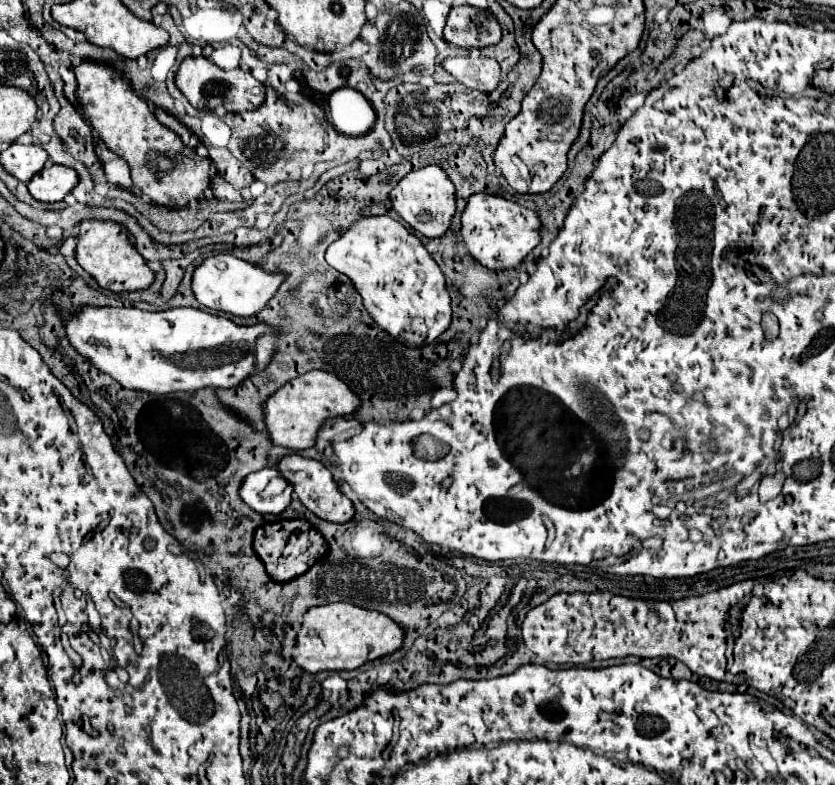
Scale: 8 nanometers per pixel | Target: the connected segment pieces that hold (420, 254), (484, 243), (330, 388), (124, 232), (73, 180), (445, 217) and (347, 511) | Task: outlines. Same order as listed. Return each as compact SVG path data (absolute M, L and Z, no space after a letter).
M363 216L355 224L351 224L351 228L327 248L325 260L329 266L349 276L349 280L361 294L365 308L371 310L375 324L379 324L379 328L383 328L387 334L397 336L399 332L407 330L407 332L421 334L423 338L433 342L437 336L441 336L449 328L451 296L447 290L445 276L439 270L433 256L421 244L421 240L413 232L409 232L401 222L389 216Z
M473 194L461 216L463 244L471 256L489 270L513 270L541 242L543 222L537 212L491 194Z
M311 370L287 382L275 396L265 402L265 422L273 444L289 450L307 450L317 444L317 434L325 420L355 414L361 408L361 398L331 372Z
M85 220L79 224L79 244L77 244L77 262L79 266L89 272L101 288L113 290L113 292L135 292L135 290L147 290L155 274L147 266L145 258L135 248L135 242L129 238L129 230L121 226L119 222L107 222L107 220Z
M53 164L49 168L43 168L43 172L37 172L35 178L31 178L31 182L27 186L29 186L29 192L35 200L59 202L77 184L79 184L79 176L73 168Z
M425 166L421 170L409 172L389 194L393 210L415 230L427 238L441 238L455 216L455 186L449 176L439 166Z
M293 454L293 456L285 456L277 470L283 474L283 478L293 484L293 490L295 494L299 496L299 500L315 514L319 516L321 520L327 520L327 522L335 522L335 524L345 524L349 520L353 520L355 516L355 506L353 502L341 492L339 484L333 480L333 474L317 460L309 460L309 458L303 458L299 454Z

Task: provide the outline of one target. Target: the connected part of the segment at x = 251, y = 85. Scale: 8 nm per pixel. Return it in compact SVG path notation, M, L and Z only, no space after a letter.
M203 56L185 58L179 64L179 70L175 74L175 84L185 94L185 98L191 102L191 106L195 106L195 108L215 110L217 106L225 106L227 112L239 114L239 112L255 110L265 102L265 84L255 80L251 72L243 72L241 68L221 70L219 66L215 66L211 60L207 60Z

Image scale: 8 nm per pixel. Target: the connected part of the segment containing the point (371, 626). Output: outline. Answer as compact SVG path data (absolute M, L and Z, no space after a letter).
M347 602L325 604L311 608L303 616L303 628L297 636L297 646L293 660L307 672L343 672L357 670L365 662L389 656L401 650L405 640L405 630L399 622L387 618L381 612L365 610Z

